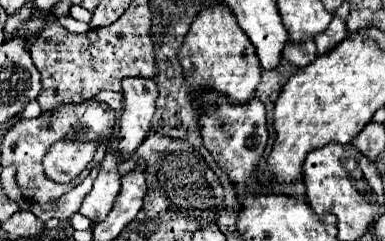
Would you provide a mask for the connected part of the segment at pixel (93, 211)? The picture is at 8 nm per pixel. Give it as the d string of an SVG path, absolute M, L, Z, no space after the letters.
M109 148L105 160L99 164L99 176L93 190L83 198L79 212L93 222L101 222L109 214L109 208L113 208L113 200L121 188L121 174L117 172L119 164L121 156Z

